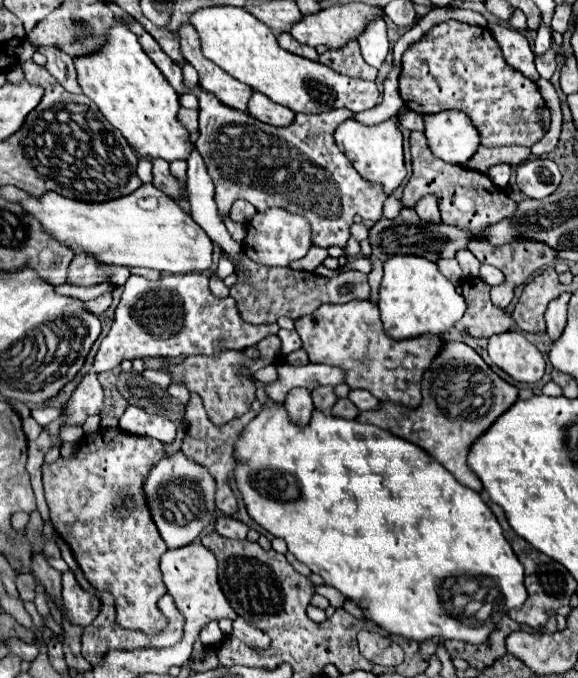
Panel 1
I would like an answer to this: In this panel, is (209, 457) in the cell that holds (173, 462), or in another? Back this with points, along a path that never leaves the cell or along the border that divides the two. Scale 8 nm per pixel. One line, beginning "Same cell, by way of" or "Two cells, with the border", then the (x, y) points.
Two cells, with the border (181, 450), (185, 453), (185, 456), (191, 457), (197, 464), (208, 468), (209, 472), (213, 475), (213, 480), (216, 482), (217, 509)

